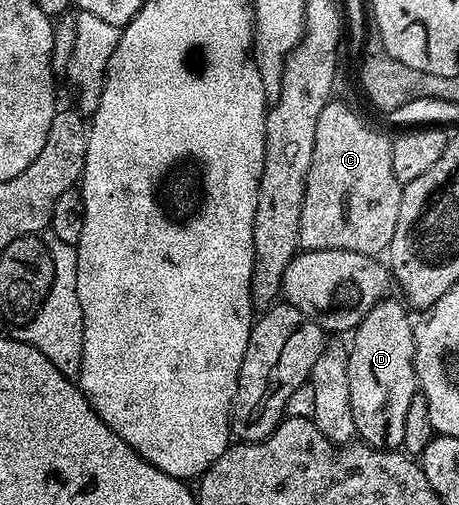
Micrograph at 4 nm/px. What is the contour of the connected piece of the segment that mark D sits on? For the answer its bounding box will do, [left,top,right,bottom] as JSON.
[348,298,419,450]

